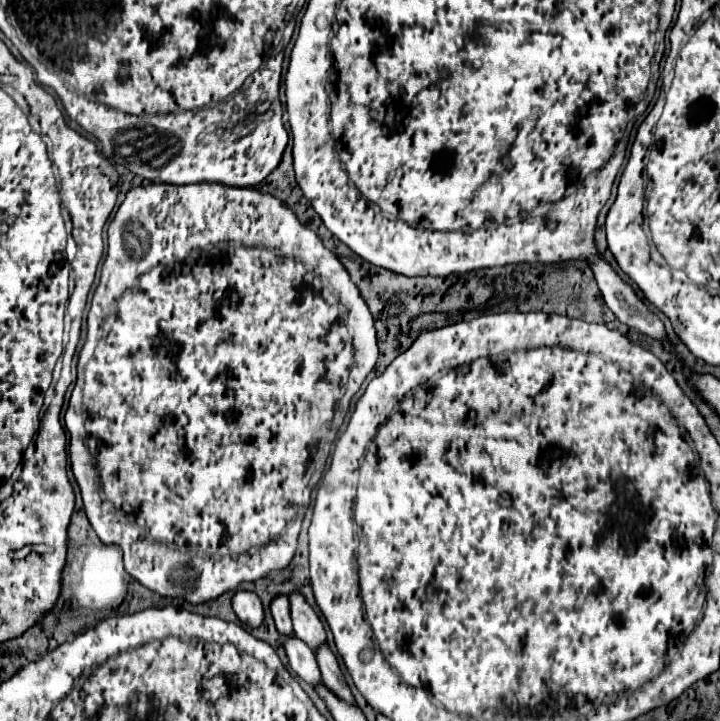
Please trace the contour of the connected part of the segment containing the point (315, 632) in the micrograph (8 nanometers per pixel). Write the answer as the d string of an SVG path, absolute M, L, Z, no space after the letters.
M295 590L289 594L291 602L291 620L293 620L293 632L301 636L309 644L309 648L317 648L317 644L325 642L325 628L315 614L315 610L307 604L305 596Z

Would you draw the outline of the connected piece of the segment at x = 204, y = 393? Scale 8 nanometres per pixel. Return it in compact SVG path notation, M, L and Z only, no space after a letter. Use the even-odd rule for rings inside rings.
M145 184L139 188L133 188L127 192L127 198L123 200L123 204L119 206L113 222L109 224L107 230L107 256L101 268L101 280L99 286L93 294L91 300L91 310L87 316L87 336L97 336L97 344L95 350L91 354L91 358L87 360L87 364L83 366L83 384L77 384L77 390L73 392L75 396L69 400L69 408L65 412L65 428L69 430L69 460L71 460L71 470L73 476L81 488L81 496L83 496L83 506L87 512L87 518L93 526L93 530L97 532L97 536L101 538L103 544L117 544L123 550L123 562L125 562L125 570L127 574L131 574L135 580L139 580L143 586L147 586L149 590L161 594L161 596L173 596L173 598L185 598L191 604L201 604L207 600L217 598L219 594L233 590L239 582L243 580L257 580L261 576L267 576L271 570L279 570L285 568L298 546L298 536L303 521L303 512L309 506L309 494L311 488L319 482L323 468L325 468L325 460L329 456L329 448L331 442L349 410L349 402L353 398L353 394L359 390L361 382L365 380L365 376L373 370L379 350L377 350L377 338L375 338L375 326L373 326L373 316L369 312L367 306L363 306L363 298L359 296L357 286L351 282L347 270L343 268L343 264L339 262L339 258L329 252L323 242L319 240L319 236L305 228L295 214L281 204L281 200L273 198L273 196L265 196L259 194L251 188L229 188L229 186L221 186L221 184L189 184L189 186L173 186L173 184ZM97 472L99 476L99 484L101 484L101 498L91 498L91 478Z

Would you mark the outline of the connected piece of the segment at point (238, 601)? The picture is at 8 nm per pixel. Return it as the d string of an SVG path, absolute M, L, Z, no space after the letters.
M237 590L233 594L233 600L231 600L231 606L233 606L233 612L237 614L237 618L255 628L263 622L263 606L261 606L261 600L255 592L247 592L247 590Z

